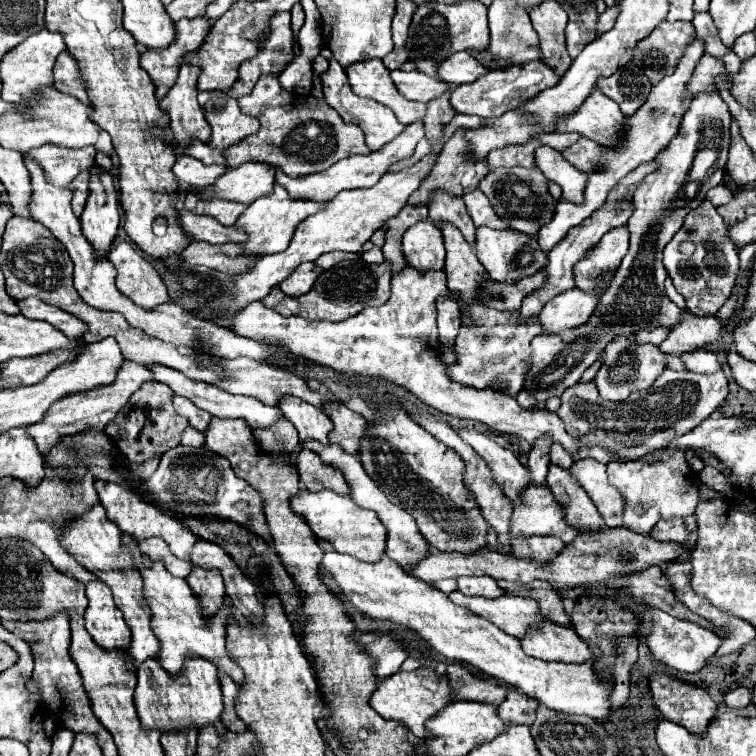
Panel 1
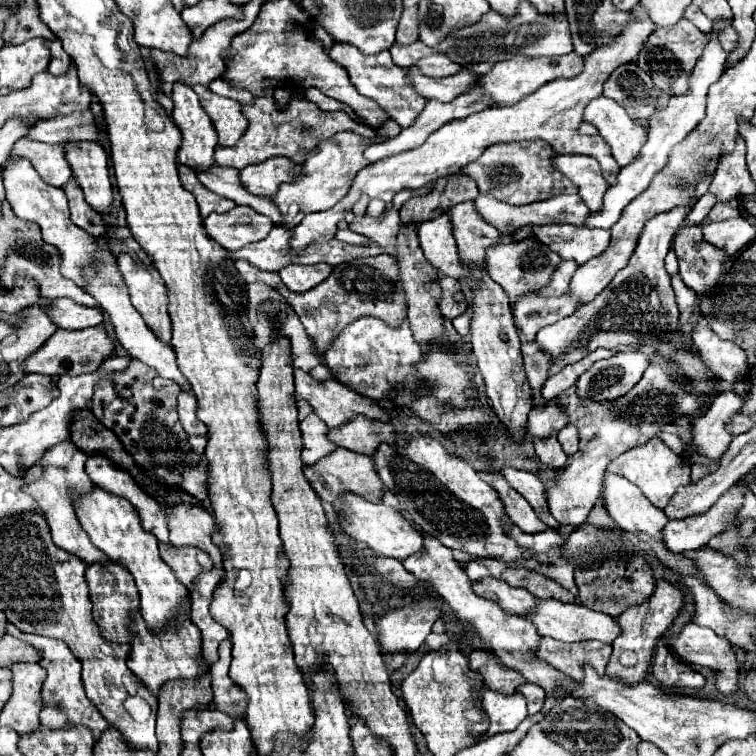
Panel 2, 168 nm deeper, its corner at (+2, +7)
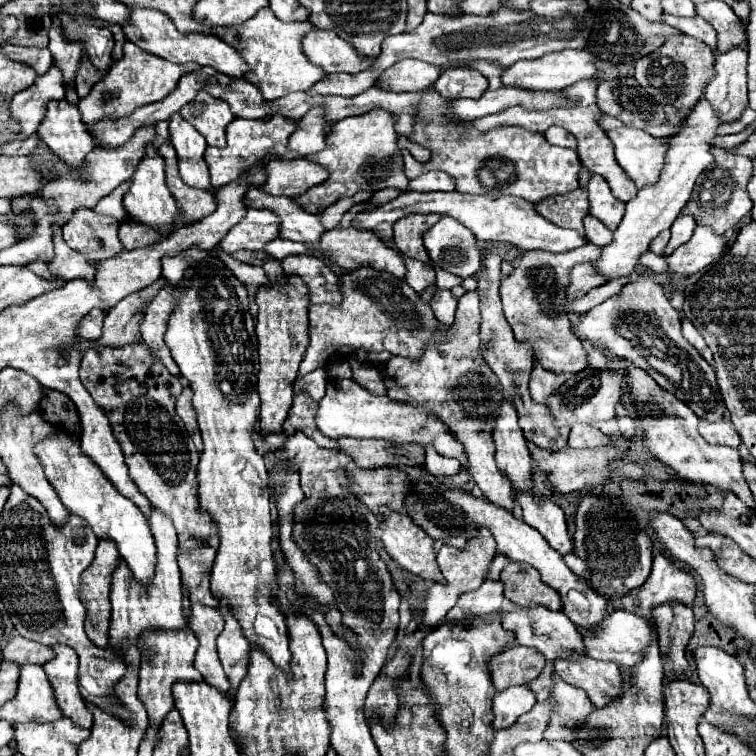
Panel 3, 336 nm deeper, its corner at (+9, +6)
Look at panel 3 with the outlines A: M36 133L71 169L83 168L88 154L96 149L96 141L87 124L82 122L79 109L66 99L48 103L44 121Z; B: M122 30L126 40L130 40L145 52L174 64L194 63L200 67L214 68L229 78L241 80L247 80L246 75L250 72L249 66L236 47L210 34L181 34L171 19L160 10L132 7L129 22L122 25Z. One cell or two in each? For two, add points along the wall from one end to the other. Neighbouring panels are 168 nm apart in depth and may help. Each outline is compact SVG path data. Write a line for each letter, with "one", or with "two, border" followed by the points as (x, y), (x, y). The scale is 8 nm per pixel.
A: one
B: one

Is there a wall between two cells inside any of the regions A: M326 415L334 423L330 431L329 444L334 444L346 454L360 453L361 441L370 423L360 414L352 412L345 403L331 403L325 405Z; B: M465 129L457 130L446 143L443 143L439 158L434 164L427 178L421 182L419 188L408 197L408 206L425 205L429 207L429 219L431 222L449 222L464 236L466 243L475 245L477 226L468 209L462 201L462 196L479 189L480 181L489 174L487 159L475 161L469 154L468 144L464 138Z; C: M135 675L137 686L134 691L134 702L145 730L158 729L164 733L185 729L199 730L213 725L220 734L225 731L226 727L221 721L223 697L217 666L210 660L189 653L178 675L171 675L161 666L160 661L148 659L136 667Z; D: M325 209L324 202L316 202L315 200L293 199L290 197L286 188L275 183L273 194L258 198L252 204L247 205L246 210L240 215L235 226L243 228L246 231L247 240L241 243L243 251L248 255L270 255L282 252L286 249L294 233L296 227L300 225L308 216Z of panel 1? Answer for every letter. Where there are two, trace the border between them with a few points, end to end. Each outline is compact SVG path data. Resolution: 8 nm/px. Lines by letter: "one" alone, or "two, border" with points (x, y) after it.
A: one
B: two, border (461, 197), (437, 190), (430, 197), (429, 206)
C: one
D: one

